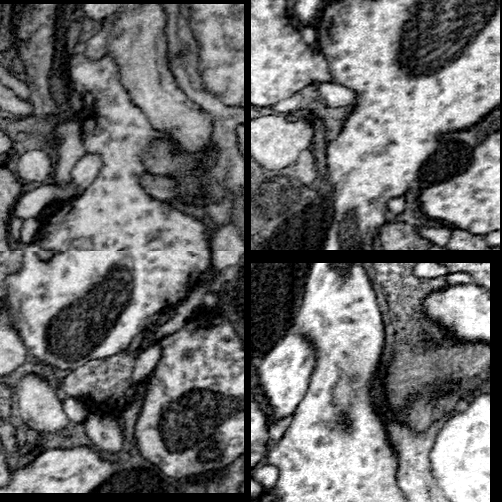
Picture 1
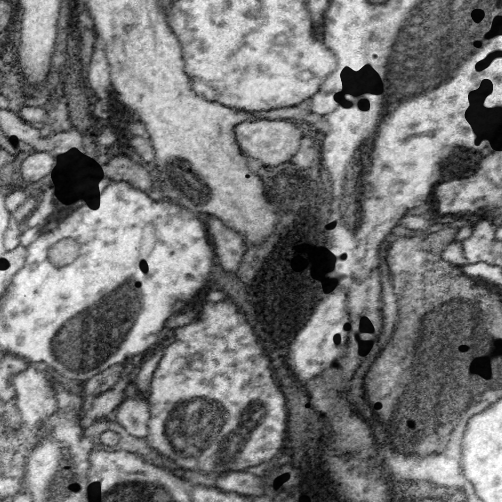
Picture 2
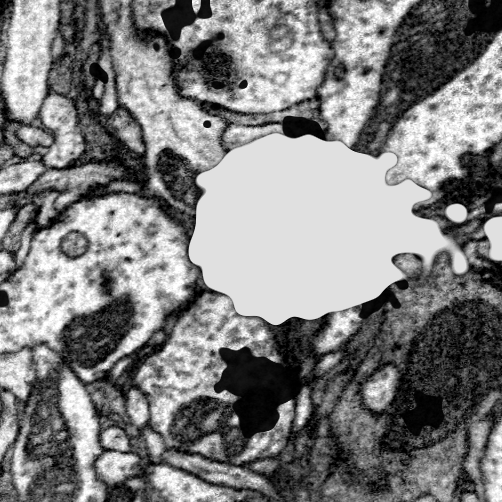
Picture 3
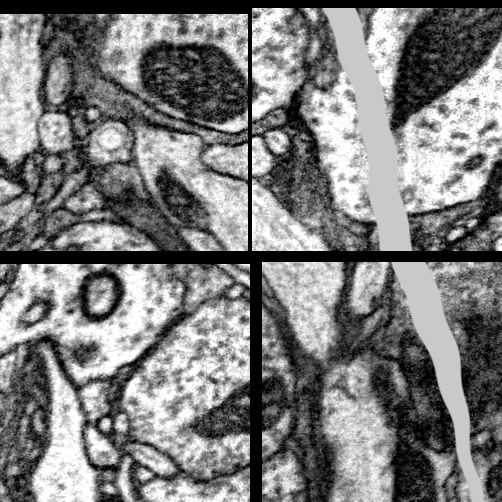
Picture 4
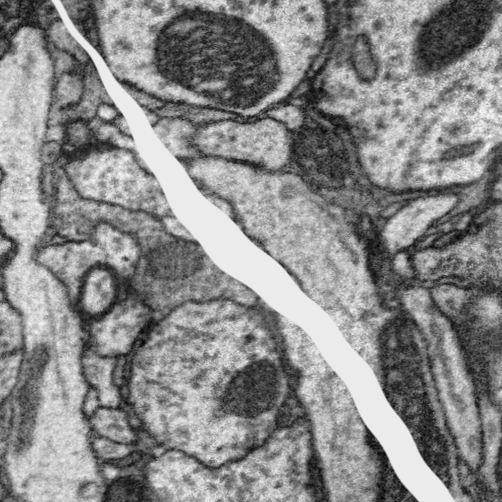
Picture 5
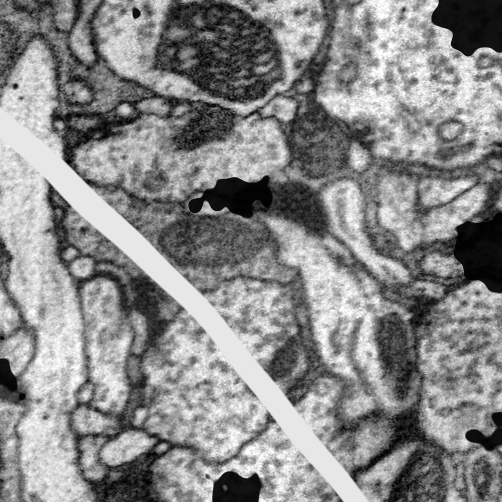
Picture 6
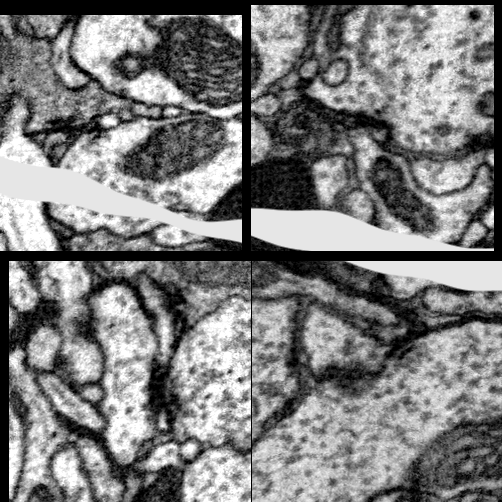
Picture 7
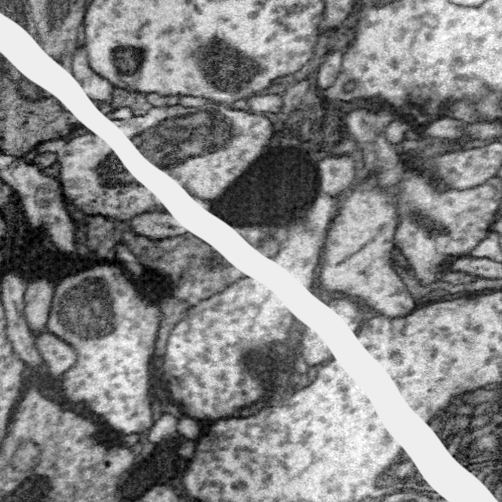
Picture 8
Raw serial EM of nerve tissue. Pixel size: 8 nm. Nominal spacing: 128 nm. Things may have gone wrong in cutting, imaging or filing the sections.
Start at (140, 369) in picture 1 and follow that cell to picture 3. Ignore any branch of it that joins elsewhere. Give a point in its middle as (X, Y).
(156, 447)

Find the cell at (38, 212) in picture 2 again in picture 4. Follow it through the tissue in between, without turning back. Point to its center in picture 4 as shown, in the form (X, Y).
(71, 185)

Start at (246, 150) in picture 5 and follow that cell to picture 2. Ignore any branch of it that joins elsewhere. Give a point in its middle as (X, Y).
(275, 142)

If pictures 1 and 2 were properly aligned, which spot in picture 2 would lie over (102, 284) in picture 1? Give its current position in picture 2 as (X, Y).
(109, 294)

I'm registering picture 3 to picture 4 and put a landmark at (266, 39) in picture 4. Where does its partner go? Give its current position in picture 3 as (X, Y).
(281, 27)

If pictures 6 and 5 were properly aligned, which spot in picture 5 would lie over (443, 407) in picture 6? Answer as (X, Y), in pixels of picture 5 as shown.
(448, 405)

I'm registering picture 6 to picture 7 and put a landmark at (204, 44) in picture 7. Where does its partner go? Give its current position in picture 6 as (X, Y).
(222, 34)

